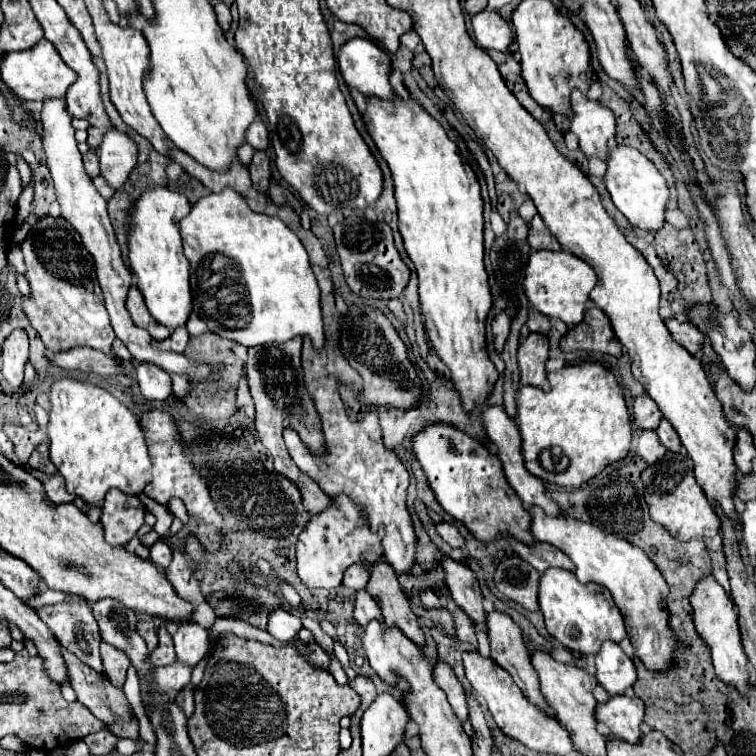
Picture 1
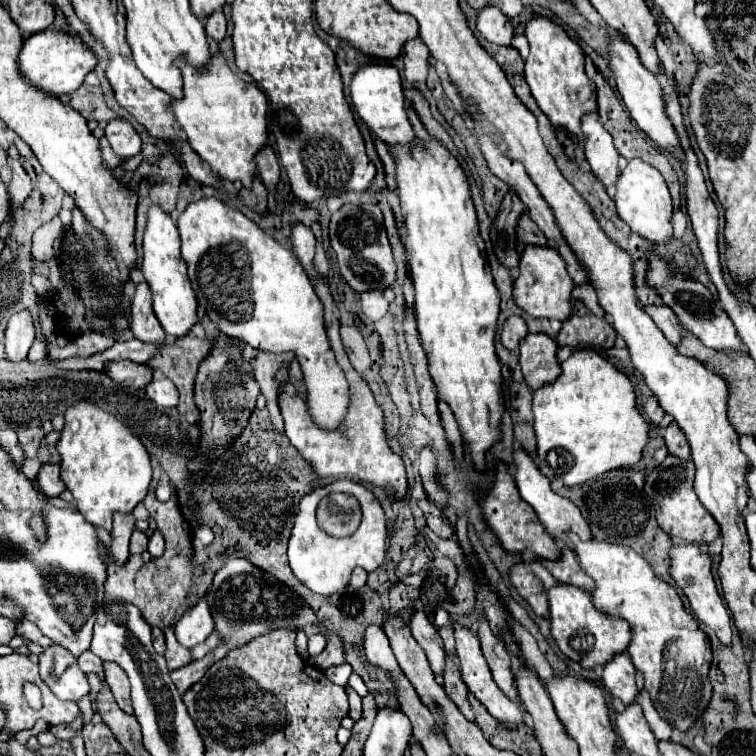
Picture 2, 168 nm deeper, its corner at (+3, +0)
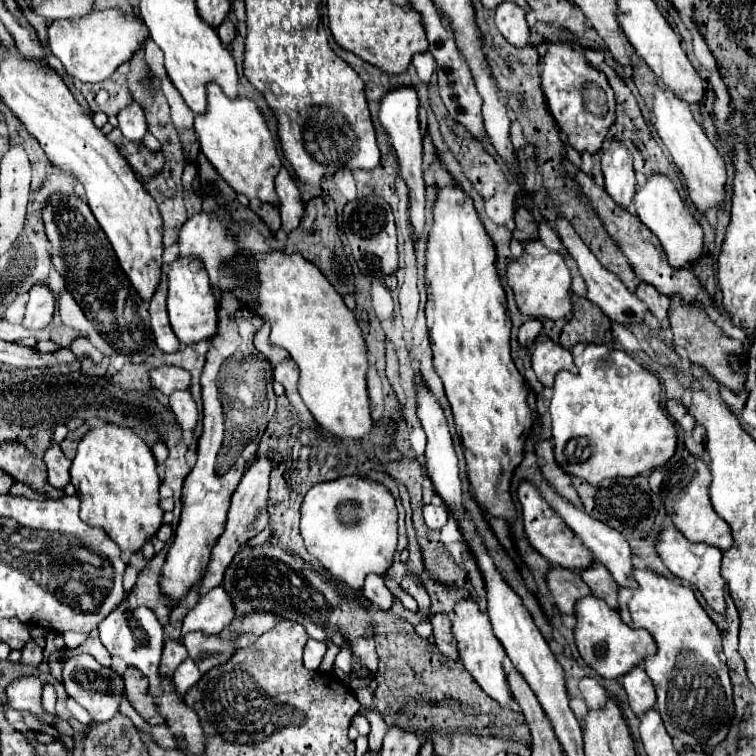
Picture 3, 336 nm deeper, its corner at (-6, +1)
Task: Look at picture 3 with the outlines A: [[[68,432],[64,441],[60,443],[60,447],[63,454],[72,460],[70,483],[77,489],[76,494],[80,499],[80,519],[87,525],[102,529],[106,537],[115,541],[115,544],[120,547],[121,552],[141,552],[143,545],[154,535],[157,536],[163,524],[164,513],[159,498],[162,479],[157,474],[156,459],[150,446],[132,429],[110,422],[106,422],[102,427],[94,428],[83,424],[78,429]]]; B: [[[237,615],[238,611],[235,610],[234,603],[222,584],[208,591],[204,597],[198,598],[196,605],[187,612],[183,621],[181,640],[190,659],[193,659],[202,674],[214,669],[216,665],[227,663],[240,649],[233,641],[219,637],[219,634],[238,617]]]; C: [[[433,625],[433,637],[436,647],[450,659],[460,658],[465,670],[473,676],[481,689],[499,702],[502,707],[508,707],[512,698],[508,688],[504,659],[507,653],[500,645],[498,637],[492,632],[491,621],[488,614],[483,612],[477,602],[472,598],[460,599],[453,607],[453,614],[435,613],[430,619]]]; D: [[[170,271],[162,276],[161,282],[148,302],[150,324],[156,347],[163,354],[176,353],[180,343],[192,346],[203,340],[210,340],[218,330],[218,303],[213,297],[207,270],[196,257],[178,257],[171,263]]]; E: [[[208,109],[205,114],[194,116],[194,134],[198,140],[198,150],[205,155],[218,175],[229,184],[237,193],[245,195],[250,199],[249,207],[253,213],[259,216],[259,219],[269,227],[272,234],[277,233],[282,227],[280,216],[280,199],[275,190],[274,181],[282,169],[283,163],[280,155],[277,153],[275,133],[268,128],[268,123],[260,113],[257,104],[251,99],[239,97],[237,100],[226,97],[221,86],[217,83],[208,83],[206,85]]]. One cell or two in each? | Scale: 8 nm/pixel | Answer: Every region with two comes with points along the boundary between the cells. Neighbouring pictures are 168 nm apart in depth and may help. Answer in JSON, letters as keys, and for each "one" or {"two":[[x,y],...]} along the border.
{"A":{"two":[[92,428],[78,441],[72,460]]},"B":{"two":[[218,634],[193,630],[187,632],[183,637]]},"C":{"two":[[451,615],[451,632],[459,657]]},"D":{"two":[[165,275],[167,282],[165,299],[167,316],[170,326],[180,342]]},"E":{"two":[[250,199],[255,197],[262,202],[269,202],[277,208]]}}

